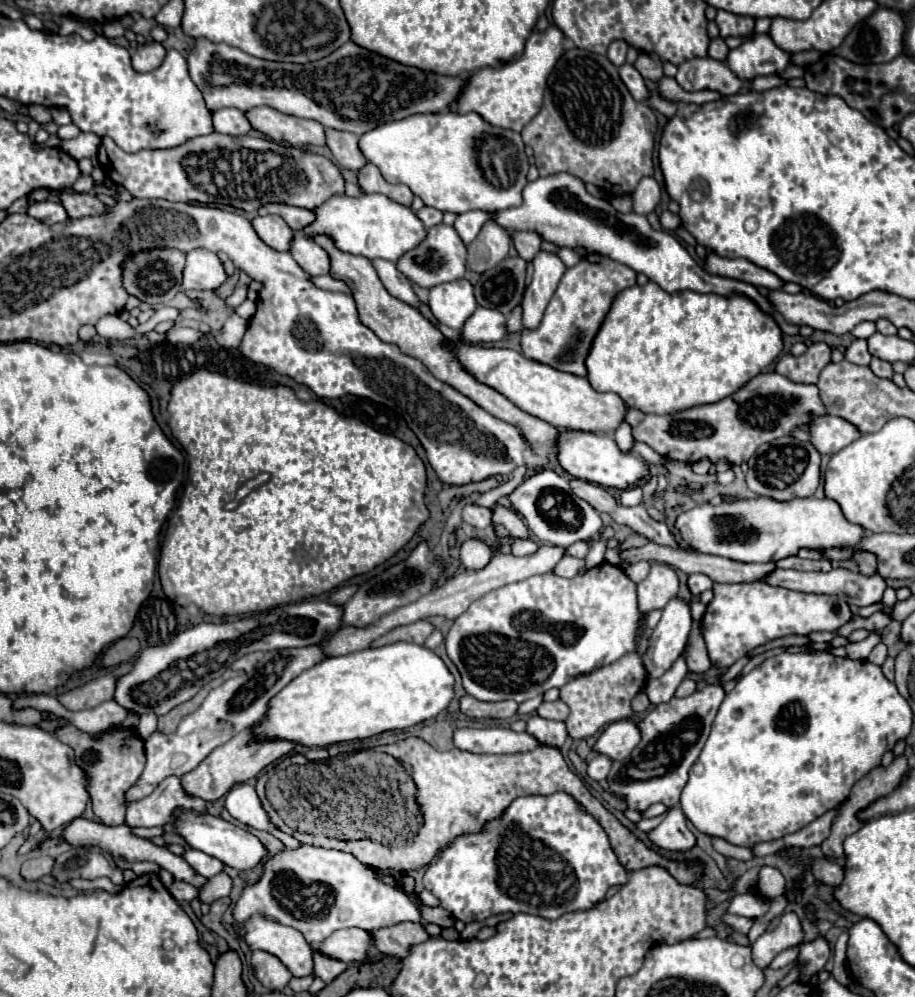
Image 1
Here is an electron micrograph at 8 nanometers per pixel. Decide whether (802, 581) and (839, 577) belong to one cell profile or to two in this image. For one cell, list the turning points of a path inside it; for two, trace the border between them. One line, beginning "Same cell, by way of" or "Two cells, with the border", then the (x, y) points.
Same cell, by way of (820, 579)

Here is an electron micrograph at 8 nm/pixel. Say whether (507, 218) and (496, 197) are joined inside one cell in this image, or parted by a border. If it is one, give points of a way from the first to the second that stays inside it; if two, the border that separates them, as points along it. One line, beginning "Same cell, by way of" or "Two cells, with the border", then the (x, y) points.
Two cells, with the border (458, 215), (472, 210), (495, 213), (519, 206), (522, 203), (523, 189), (525, 189), (525, 185), (528, 182)

